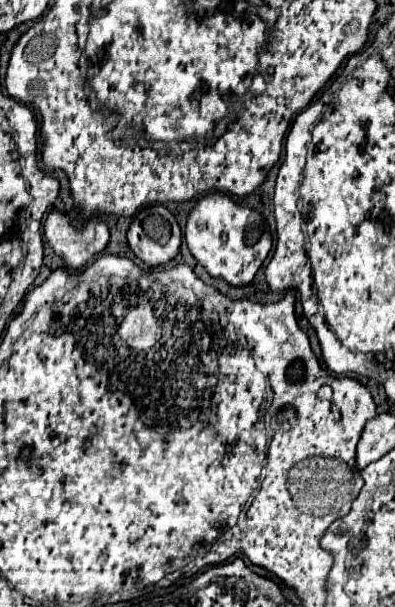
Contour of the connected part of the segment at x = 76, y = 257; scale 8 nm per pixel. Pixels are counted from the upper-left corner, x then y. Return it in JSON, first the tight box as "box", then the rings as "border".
{"box":[45,212,109,268],"border":[[[51,212],[45,220],[45,238],[53,252],[71,268],[83,268],[89,258],[101,254],[109,242],[109,230],[99,218],[91,218],[85,226],[71,226],[61,212]]]}

